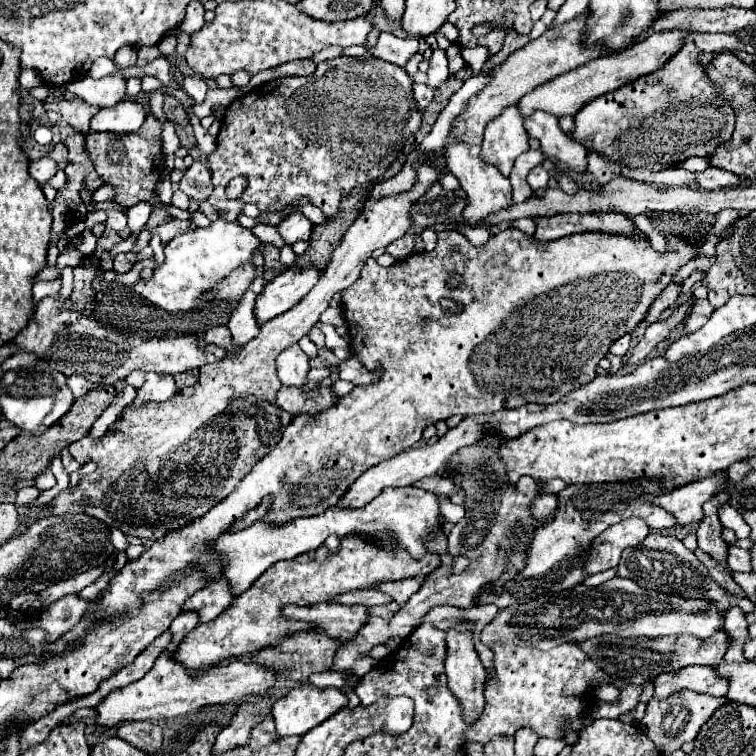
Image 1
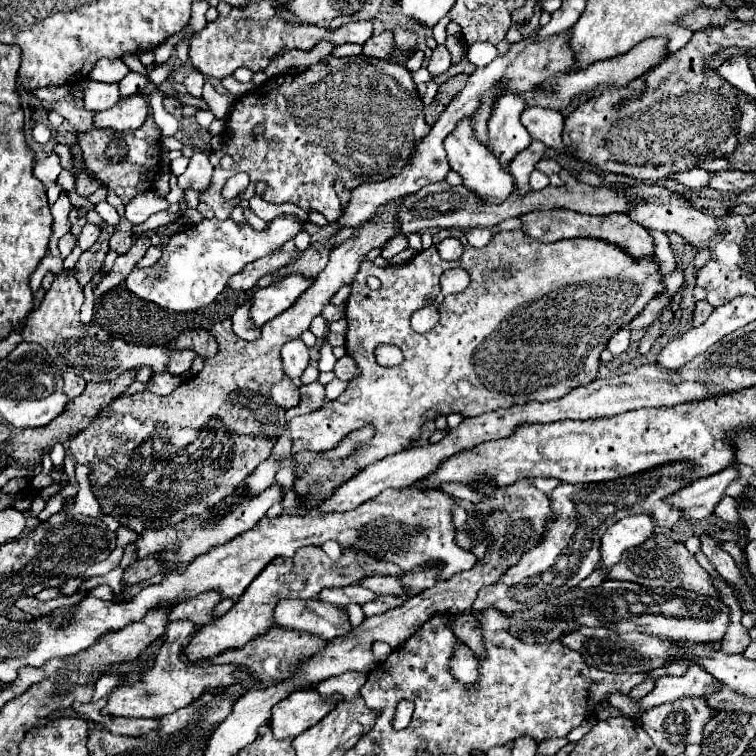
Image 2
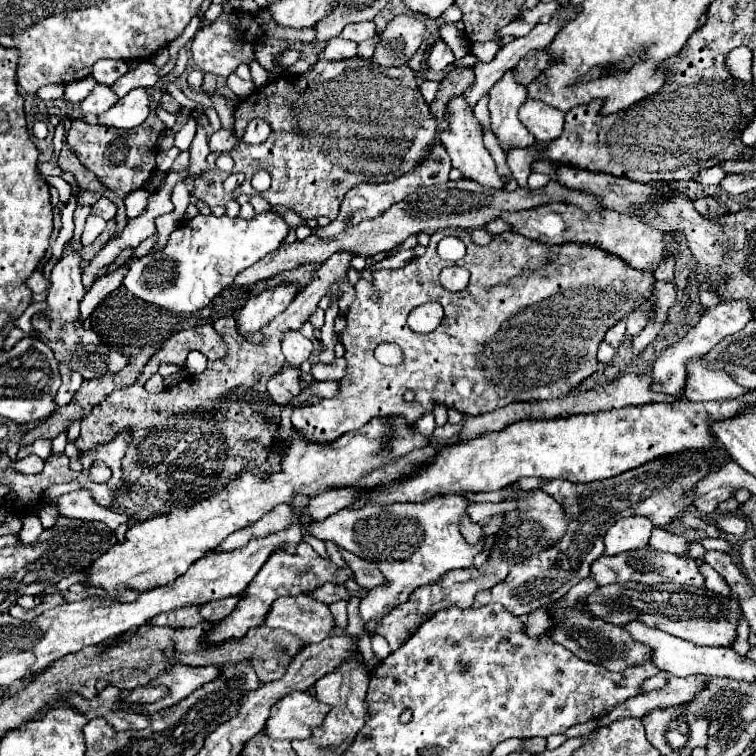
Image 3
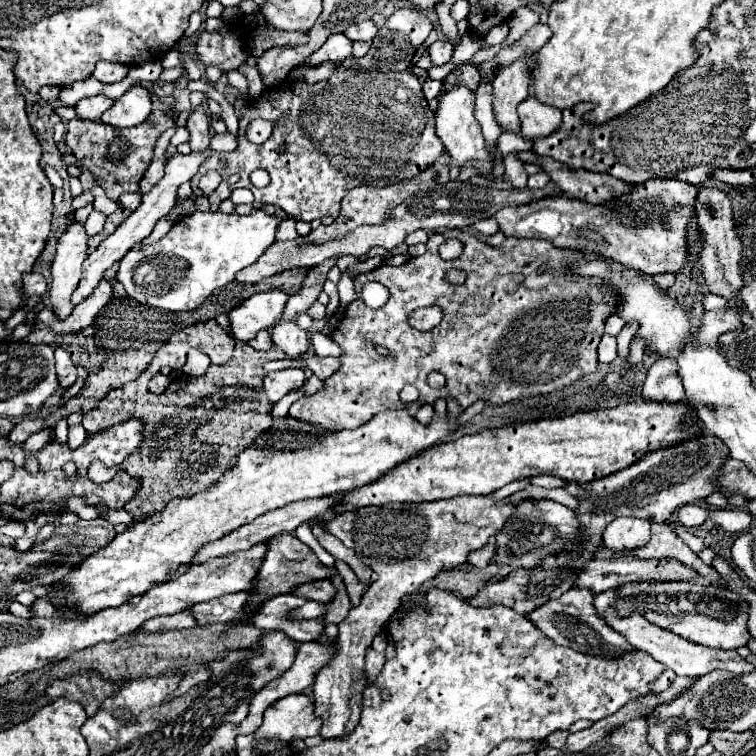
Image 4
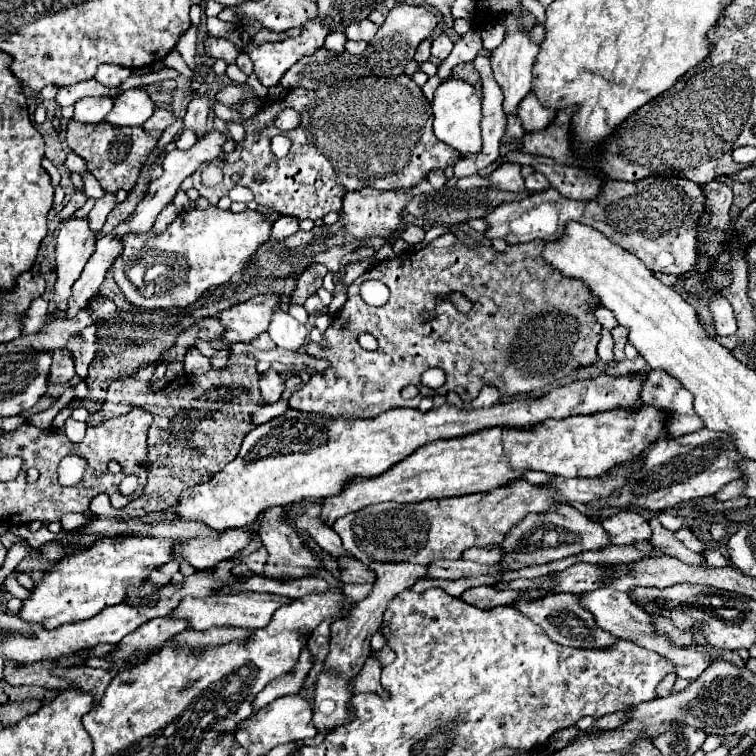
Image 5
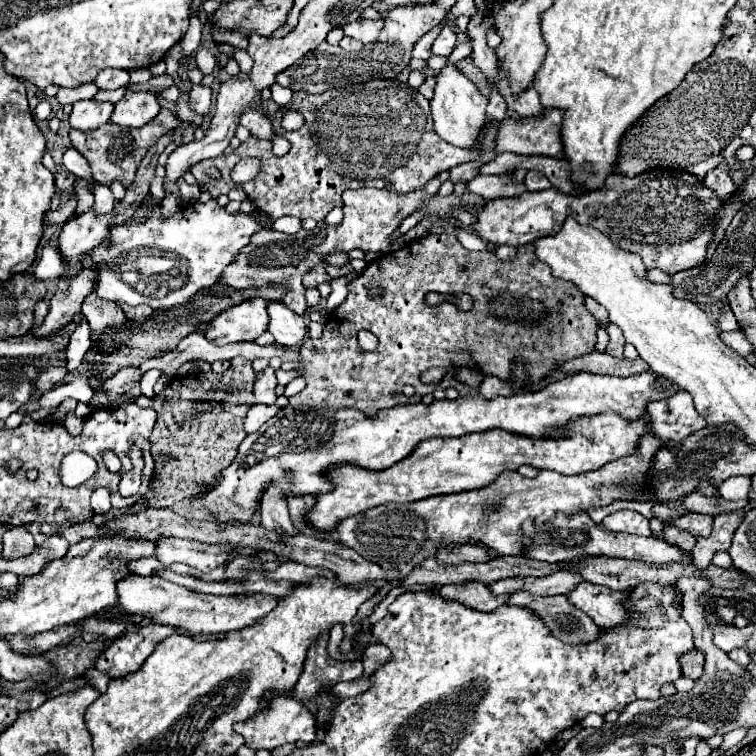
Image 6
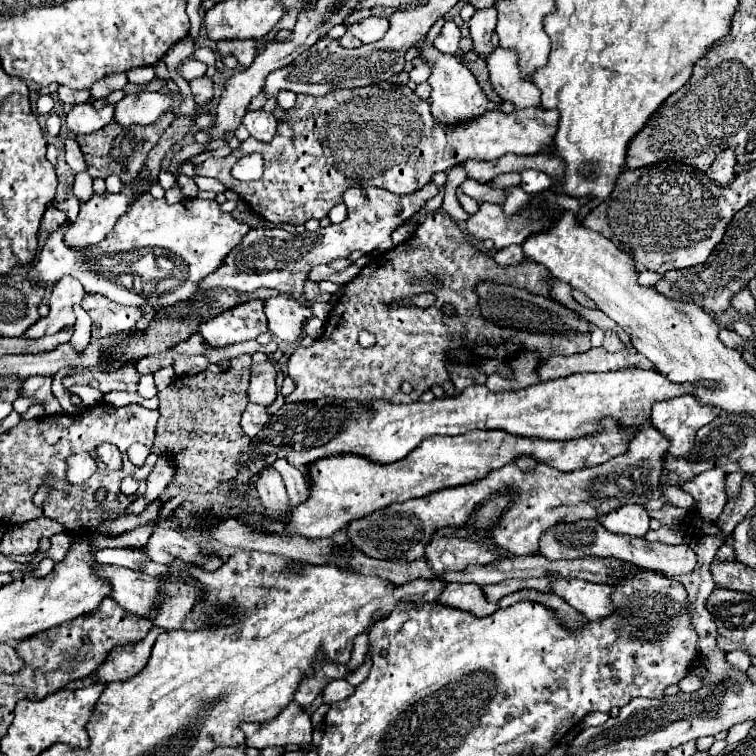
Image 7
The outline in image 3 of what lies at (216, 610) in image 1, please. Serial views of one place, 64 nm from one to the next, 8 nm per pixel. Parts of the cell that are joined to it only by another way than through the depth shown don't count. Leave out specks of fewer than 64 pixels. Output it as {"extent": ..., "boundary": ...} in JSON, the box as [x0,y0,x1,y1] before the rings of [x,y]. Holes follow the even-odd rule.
{"extent":[150,604,204,628],"boundary":[[[196,604],[184,606],[184,608],[174,608],[172,612],[164,612],[160,616],[154,616],[150,620],[150,624],[154,626],[170,626],[170,628],[188,628],[188,626],[196,626],[200,622],[204,622],[204,618],[200,616],[200,608]]]}

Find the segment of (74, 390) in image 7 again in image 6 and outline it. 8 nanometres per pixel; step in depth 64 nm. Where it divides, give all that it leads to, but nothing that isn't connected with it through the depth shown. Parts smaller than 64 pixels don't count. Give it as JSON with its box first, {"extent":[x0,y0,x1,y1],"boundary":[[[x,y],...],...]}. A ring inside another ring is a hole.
{"extent":[38,374,95,408],"boundary":[[[82,374],[67,384],[58,386],[55,389],[48,391],[41,398],[38,403],[40,407],[52,408],[62,403],[67,398],[73,398],[78,402],[89,404],[92,400],[95,391],[88,384],[87,378]]]}

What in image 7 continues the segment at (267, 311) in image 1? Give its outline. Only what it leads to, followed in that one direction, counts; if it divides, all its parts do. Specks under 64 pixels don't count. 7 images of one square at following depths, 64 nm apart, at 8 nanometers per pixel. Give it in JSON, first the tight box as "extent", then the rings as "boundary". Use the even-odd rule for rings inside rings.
{"extent":[200,300,268,346],"boundary":[[[252,300],[230,308],[220,316],[204,322],[200,332],[210,346],[230,346],[244,340],[256,340],[260,334],[268,332],[264,302]]]}

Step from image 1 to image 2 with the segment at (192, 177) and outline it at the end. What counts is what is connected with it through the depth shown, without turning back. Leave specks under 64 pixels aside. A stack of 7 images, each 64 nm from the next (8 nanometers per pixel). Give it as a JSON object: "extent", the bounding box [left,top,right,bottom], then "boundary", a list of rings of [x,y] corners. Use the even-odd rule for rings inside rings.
{"extent":[178,150,212,192],"boundary":[[[196,150],[194,156],[190,158],[186,172],[178,178],[178,186],[182,190],[204,192],[210,188],[210,178],[212,178],[212,164],[208,162],[208,156],[204,154],[204,150]]]}

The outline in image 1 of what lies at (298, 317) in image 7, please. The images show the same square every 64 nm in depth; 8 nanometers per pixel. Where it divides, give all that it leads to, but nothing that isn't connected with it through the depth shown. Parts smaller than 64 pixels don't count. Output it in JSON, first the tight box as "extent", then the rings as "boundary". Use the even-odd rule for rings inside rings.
{"extent":[278,344,310,388],"boundary":[[[298,344],[278,354],[278,380],[282,386],[288,386],[288,388],[304,386],[308,370],[310,370],[310,360],[298,348]]]}

